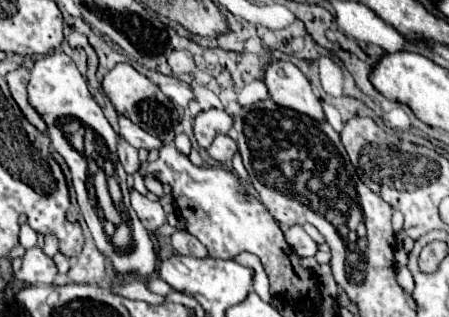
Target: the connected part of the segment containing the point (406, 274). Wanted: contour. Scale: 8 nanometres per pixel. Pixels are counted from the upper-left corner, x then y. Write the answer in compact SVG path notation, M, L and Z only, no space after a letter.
M398 267L396 277L398 277L398 283L404 287L404 291L410 293L414 289L414 279L412 279L412 275L410 275L410 271L406 267Z

